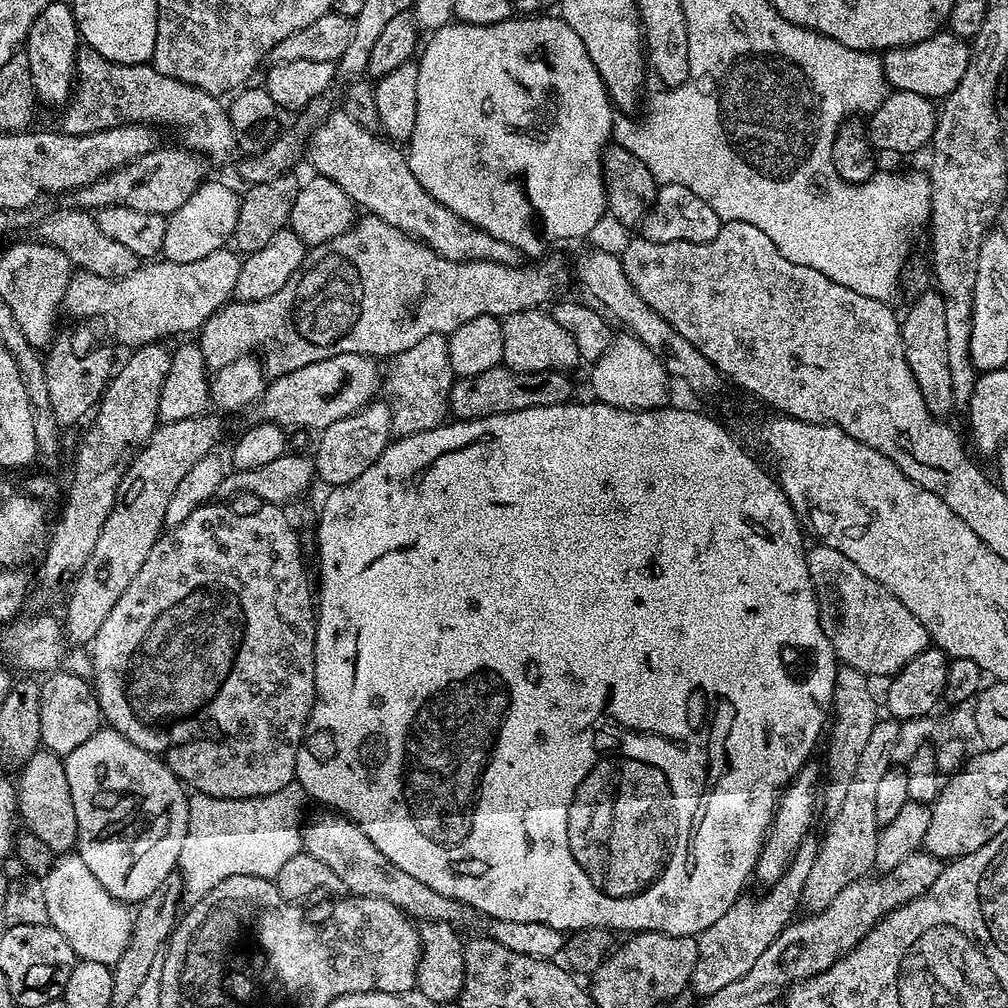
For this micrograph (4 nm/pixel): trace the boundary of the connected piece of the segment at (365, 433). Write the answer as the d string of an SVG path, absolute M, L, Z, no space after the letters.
M380 403L367 404L362 411L334 422L329 428L325 428L319 433L320 441L316 444L316 452L314 451L314 472L319 479L321 476L328 483L328 486L340 488L344 484L354 482L354 478L358 478L364 471L370 470L370 466L374 466L374 462L388 449L388 445L394 436L392 431L393 409L389 405L387 408L386 405Z

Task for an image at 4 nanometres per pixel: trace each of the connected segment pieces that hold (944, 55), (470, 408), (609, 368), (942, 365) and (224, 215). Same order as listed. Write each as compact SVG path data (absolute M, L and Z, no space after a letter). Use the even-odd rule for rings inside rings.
M941 30L917 44L911 44L905 48L889 48L882 56L887 87L898 92L922 94L933 102L943 101L944 97L950 95L954 90L954 86L958 86L958 82L962 82L962 74L966 74L969 47L969 41L958 38L950 31Z
M497 366L490 370L482 370L482 374L453 379L448 395L448 411L456 420L481 420L538 406L566 404L573 399L572 378L569 373L554 370L519 372Z
M631 334L617 335L611 346L591 365L592 392L601 404L609 404L615 408L626 410L646 410L662 408L669 403L668 383L670 377L664 369L664 363Z
M929 290L913 302L912 309L903 313L900 333L904 339L906 362L926 406L933 416L947 417L947 412L954 408L954 390L950 386L950 358L946 358L946 306L939 292Z
M205 179L203 184L174 210L171 216L167 217L166 238L162 249L163 259L170 262L198 262L200 251L208 250L213 252L225 247L231 241L232 231L238 222L238 210L240 209L239 191L235 192L228 184L223 184L220 180ZM196 212L212 212L208 216L208 236L204 233L202 225L196 221Z

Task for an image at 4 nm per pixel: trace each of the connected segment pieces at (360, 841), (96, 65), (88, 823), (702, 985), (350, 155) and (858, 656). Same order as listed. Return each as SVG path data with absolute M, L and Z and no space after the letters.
M324 814L317 820L303 825L302 848L309 852L318 862L330 866L334 874L340 879L339 887L347 890L353 896L369 896L370 898L383 898L394 906L402 909L413 921L446 922L452 928L465 930L472 928L478 921L478 913L468 904L446 898L438 894L438 890L430 890L426 882L418 882L418 878L410 878L406 870L398 870L380 853L378 846L362 834L362 830L353 820L347 820L339 814Z
M87 46L76 49L76 83L74 91L67 104L63 105L60 116L59 131L71 136L81 136L91 132L101 132L107 128L117 128L123 124L146 124L161 126L165 124L173 128L180 135L179 143L188 151L199 154L201 157L213 160L216 164L224 164L232 156L236 148L238 137L234 126L228 117L227 107L206 90L198 90L198 86L190 86L178 78L170 78L162 74L151 63L147 64L115 64L102 54L98 54Z
M104 726L96 732L78 750L74 750L68 756L63 757L64 769L66 770L66 782L70 782L70 802L74 802L74 818L76 819L76 846L75 853L86 862L86 867L90 869L90 874L98 878L102 884L116 900L122 900L129 906L139 905L140 901L145 900L162 882L166 882L168 876L177 871L182 854L182 842L186 839L186 826L188 825L188 796L186 795L185 785L168 769L167 764L158 756L150 755L146 750L130 743L125 736L118 734L113 728Z
M809 834L798 846L792 859L792 865L784 871L782 878L767 889L765 896L741 895L739 900L698 937L698 962L694 966L694 974L690 985L691 991L697 992L697 997L703 998L722 990L722 986L730 986L730 982L738 982L758 957L786 925L791 924L797 915L796 907L801 907L800 895L806 886L806 877L810 875L810 866L814 866L818 840Z
M342 110L329 111L326 119L328 121L325 124L320 124L317 128L315 125L307 137L306 160L309 160L316 167L314 169L315 175L325 176L334 182L338 182L338 186L342 186L342 190L346 190L346 194L352 199L352 203L356 205L357 209L382 218L382 222L402 230L406 235L413 236L416 240L423 240L444 258L450 258L451 260L489 260L499 264L521 263L521 252L514 246L510 246L510 242L502 242L498 238L486 234L481 228L476 228L470 222L460 220L456 214L446 210L446 206L442 206L442 202L438 202L431 196L420 185L418 178L414 178L414 174L408 165L407 155L403 151L399 152L396 149L399 147L393 141L358 126L358 122L354 122L354 118L350 118Z
M822 543L815 547L807 549L812 589L818 602L820 625L840 664L854 666L869 678L891 678L910 658L918 658L930 647L930 637L922 622L890 590L862 574L846 554Z

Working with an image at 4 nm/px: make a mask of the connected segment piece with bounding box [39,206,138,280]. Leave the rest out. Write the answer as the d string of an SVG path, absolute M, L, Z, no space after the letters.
M65 206L61 212L52 212L40 224L39 239L45 244L53 244L62 250L77 269L93 272L102 278L119 280L131 277L138 267L137 253L130 246L122 246L122 242L114 242L110 234L106 234L98 226L95 215L83 208Z

